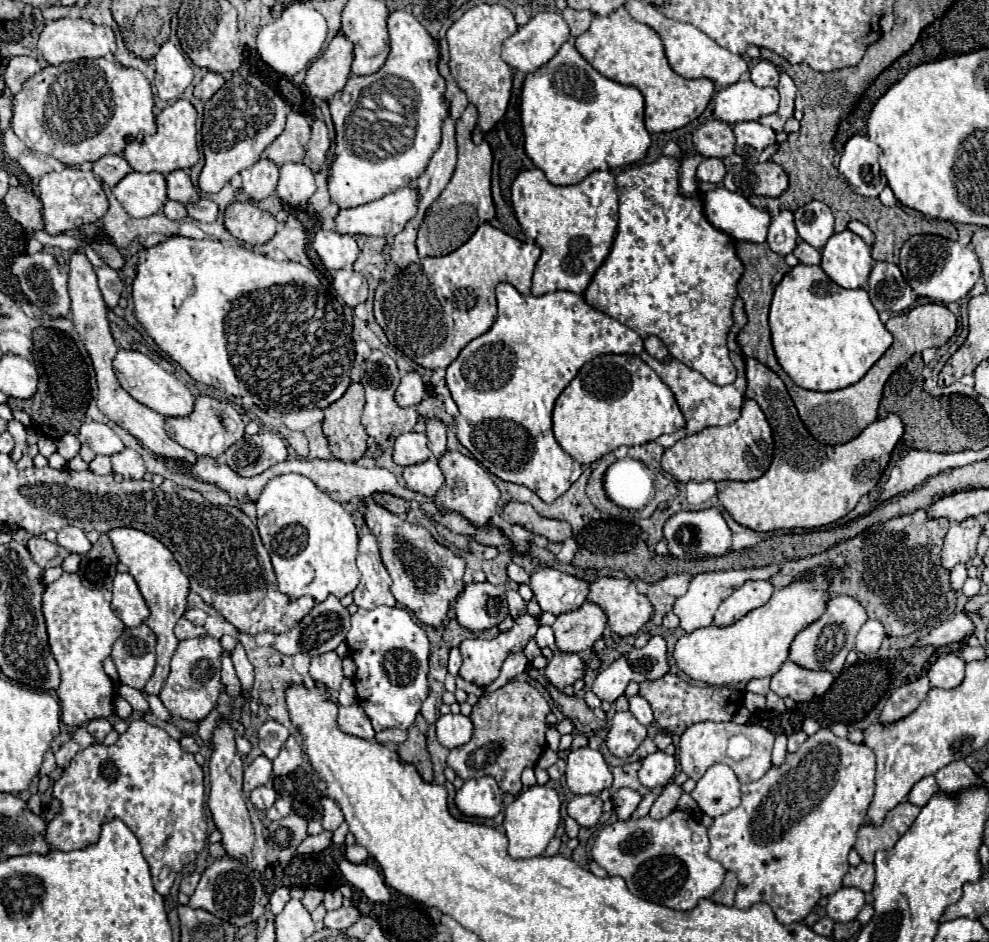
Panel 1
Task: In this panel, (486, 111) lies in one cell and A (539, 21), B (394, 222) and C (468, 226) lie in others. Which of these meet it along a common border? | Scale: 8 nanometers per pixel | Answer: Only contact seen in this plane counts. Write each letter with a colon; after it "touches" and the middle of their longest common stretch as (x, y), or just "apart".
A: touches (501, 48)
B: apart
C: touches (477, 112)

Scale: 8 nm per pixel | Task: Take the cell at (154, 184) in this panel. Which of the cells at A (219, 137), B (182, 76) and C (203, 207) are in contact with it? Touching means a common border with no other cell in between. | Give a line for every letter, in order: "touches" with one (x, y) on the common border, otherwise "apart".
A: apart
B: apart
C: apart

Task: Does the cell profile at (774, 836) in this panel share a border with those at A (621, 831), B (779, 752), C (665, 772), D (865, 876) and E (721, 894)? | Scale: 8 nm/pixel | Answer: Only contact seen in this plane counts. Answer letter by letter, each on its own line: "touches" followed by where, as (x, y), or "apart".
A: touches (709, 855)
B: touches (782, 763)
C: apart
D: touches (844, 875)
E: touches (737, 886)

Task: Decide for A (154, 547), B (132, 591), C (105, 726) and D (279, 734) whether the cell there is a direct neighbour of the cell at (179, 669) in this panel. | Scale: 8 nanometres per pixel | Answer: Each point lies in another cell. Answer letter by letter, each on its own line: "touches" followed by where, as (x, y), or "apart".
A: touches (170, 668)
B: apart
C: apart
D: apart

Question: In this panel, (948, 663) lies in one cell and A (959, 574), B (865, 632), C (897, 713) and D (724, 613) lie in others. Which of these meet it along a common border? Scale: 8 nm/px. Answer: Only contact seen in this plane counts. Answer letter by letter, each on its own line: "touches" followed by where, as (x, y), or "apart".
A: apart
B: apart
C: touches (928, 678)
D: apart

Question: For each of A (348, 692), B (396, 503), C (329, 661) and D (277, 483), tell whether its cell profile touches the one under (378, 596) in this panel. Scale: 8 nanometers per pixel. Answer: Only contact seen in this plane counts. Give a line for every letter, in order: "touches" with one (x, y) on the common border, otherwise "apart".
A: apart
B: apart
C: apart
D: touches (356, 564)

